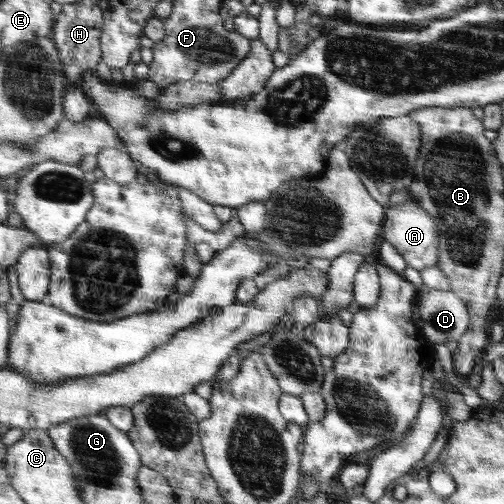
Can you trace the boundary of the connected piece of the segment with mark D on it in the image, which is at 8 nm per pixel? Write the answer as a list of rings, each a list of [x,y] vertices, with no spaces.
[[[424,288],[416,297],[415,318],[424,321],[419,330],[434,344],[457,341],[468,330],[470,317],[466,301],[454,292]]]

